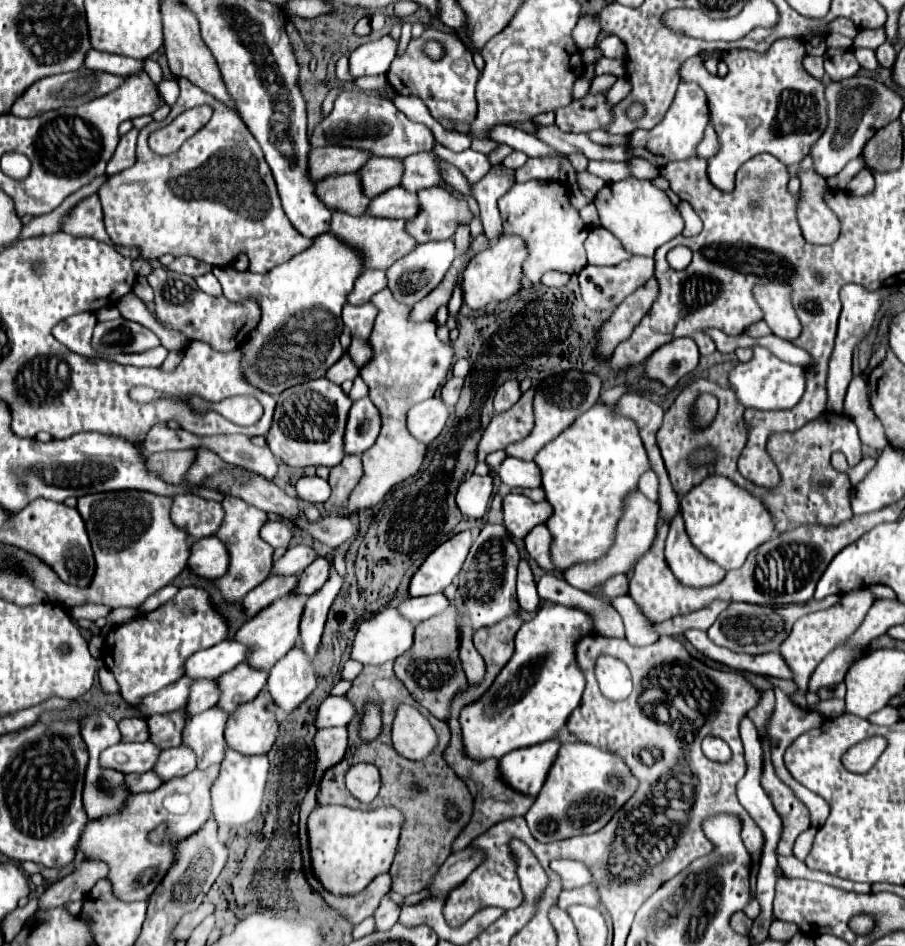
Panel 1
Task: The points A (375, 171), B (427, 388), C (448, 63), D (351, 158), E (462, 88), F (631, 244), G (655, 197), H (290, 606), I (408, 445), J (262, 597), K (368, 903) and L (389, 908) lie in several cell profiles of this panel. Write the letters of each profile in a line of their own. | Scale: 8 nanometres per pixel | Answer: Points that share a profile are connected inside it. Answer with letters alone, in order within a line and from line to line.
A
B I
C E
D
F G
H
J
K
L

